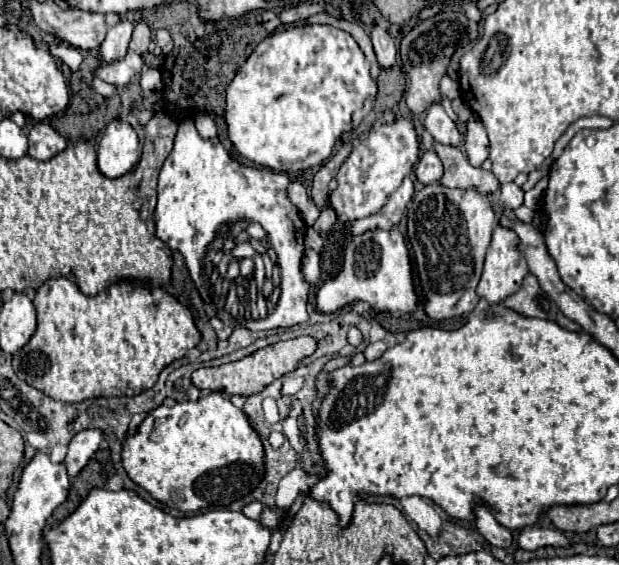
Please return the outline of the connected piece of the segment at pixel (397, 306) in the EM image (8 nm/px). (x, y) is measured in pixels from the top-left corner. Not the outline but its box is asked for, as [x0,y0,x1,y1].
[317,230,417,314]

